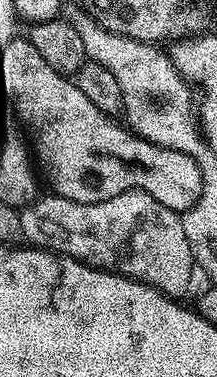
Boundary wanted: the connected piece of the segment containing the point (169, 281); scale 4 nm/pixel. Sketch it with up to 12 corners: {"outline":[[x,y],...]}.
{"outline":[[138,190],[20,211],[28,245],[188,295],[180,213]]}

